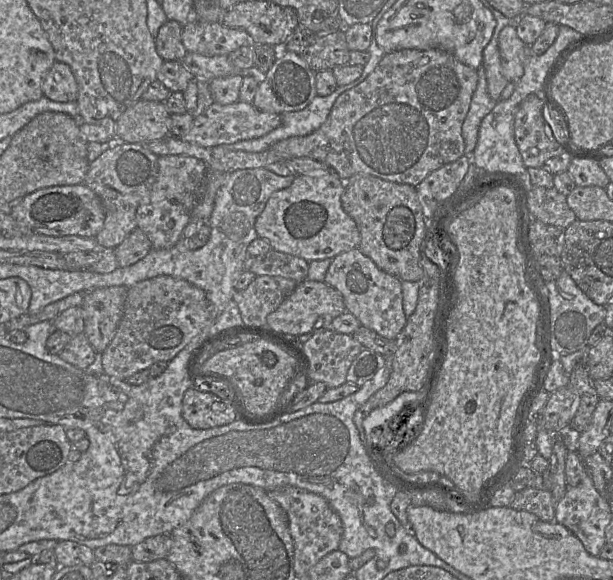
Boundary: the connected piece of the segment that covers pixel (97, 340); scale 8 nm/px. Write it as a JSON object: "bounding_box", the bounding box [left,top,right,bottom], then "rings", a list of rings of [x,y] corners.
{"bounding_box":[81,286,128,353],"rings":[[[111,286],[86,293],[81,304],[84,334],[98,353],[110,344],[124,312],[128,288]]]}

